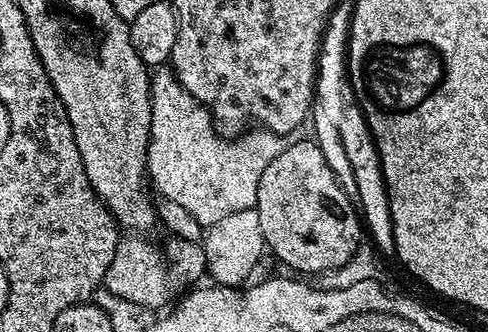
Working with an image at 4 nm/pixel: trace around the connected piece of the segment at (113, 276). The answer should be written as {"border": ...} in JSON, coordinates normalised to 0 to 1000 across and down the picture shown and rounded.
{"border":[[[266,708],[258,717],[244,723],[238,774],[223,801],[211,852],[225,883],[252,898],[254,907],[283,916],[307,937],[332,922],[338,928],[340,907],[350,901],[363,861],[373,861],[373,870],[383,867],[408,849],[412,843],[408,837],[424,825],[420,762],[408,732],[373,723],[359,729],[338,786],[330,756],[316,750],[295,723],[301,717],[283,708]]]}

